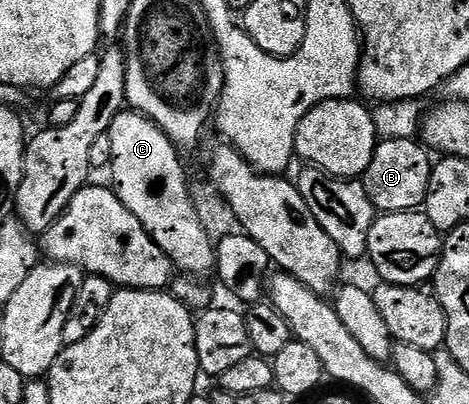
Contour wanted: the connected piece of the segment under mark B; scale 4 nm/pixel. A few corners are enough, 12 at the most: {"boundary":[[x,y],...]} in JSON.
{"boundary":[[380,139],[361,178],[376,213],[426,205],[432,153]]}

